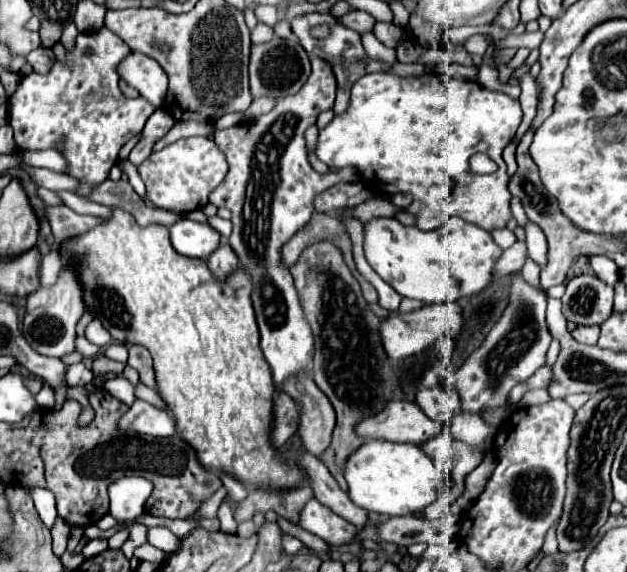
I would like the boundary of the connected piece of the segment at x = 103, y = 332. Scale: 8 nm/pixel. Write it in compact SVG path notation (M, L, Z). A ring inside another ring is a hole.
M92 320L88 326L86 326L86 332L84 332L86 336L88 336L88 340L92 342L92 344L96 344L96 346L100 346L100 348L104 348L104 346L108 346L110 344L110 340L112 340L112 336L108 334L108 330L100 324L100 320Z

